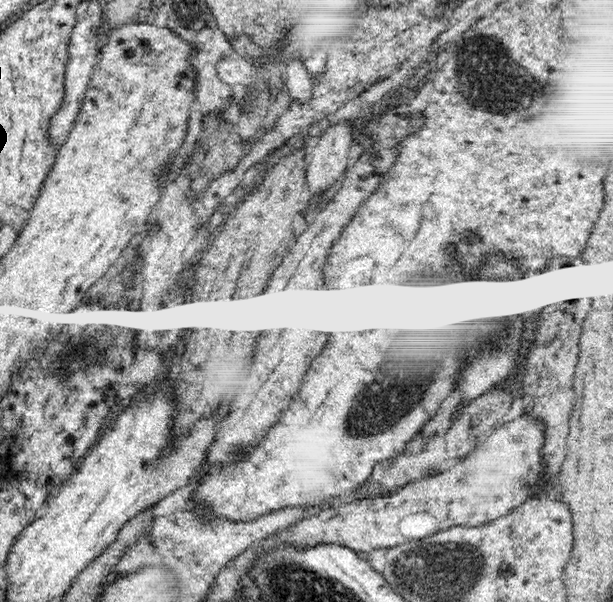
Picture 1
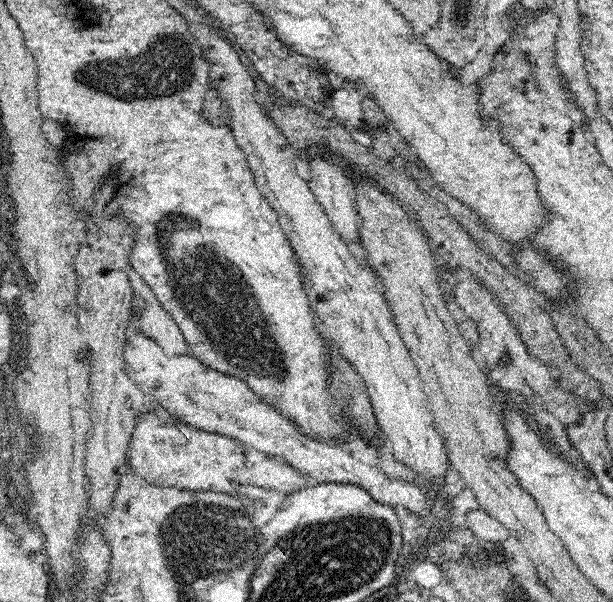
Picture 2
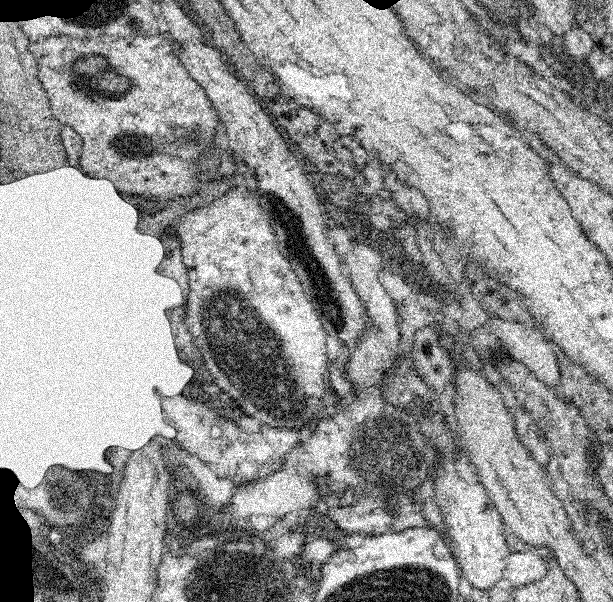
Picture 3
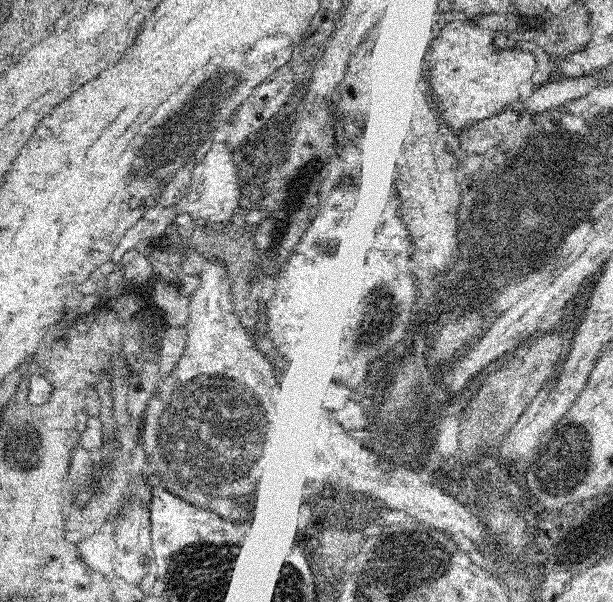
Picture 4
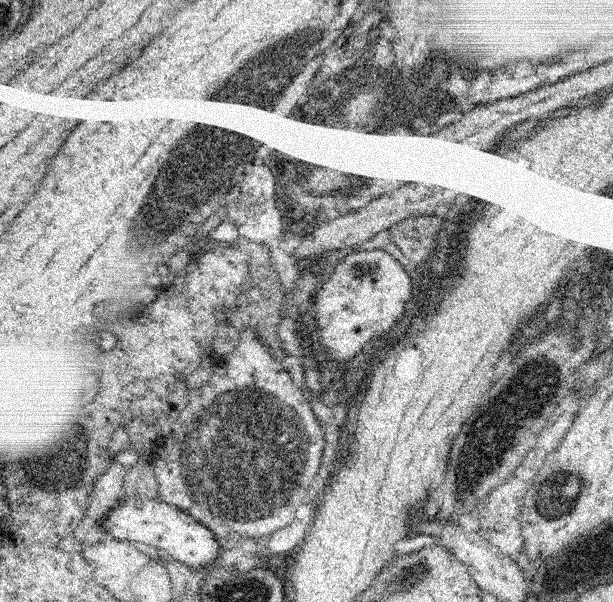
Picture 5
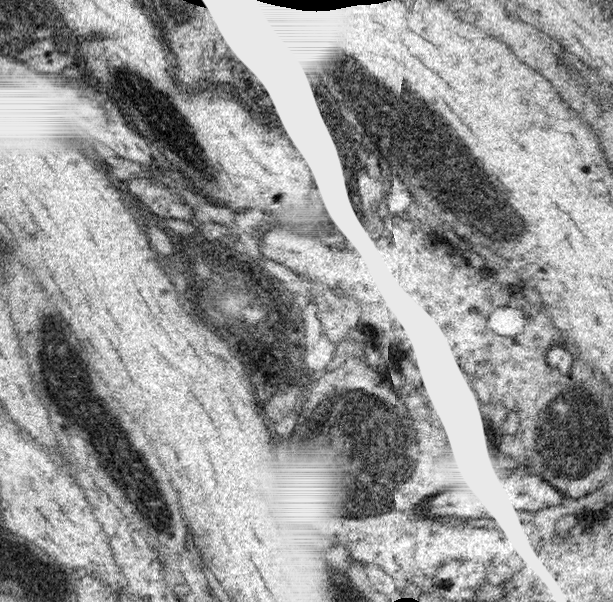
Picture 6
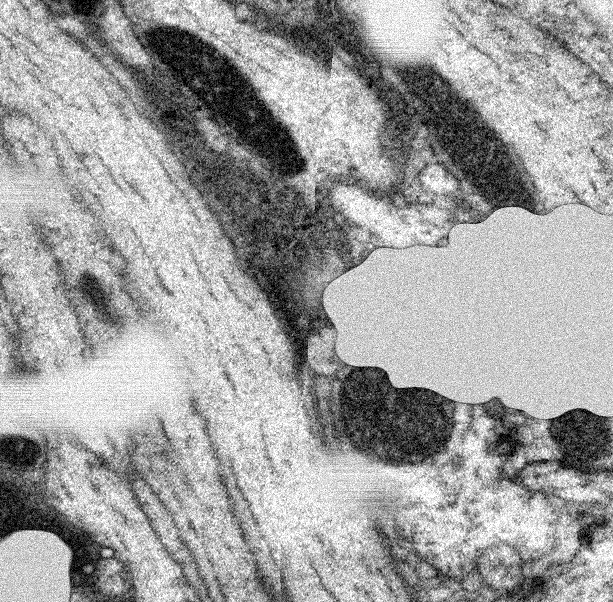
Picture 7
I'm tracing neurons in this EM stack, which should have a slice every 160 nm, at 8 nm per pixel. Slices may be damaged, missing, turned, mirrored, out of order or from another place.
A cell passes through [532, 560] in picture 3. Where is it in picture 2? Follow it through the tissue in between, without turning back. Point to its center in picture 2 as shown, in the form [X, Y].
[486, 529]

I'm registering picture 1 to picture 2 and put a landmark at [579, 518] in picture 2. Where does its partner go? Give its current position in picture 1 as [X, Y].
[55, 547]

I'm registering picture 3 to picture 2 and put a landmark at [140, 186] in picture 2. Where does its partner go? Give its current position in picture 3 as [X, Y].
[169, 252]

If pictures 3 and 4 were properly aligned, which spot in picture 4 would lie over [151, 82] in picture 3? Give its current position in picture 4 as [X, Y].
[456, 50]

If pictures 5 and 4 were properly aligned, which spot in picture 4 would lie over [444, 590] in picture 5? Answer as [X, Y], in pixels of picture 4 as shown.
[443, 575]

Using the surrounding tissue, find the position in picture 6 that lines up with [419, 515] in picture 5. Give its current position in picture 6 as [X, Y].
[182, 514]

